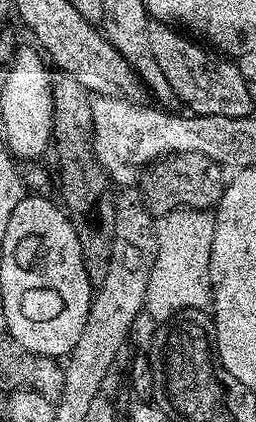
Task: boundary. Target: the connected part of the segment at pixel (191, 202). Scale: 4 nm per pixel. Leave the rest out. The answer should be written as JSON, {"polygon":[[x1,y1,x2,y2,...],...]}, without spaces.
{"polygon":[[181,152,160,158,143,171,137,183,143,196,143,203,152,216,168,214,184,208,210,211,219,205,224,185,224,167,218,162,209,160,209,156,201,156,201,152]]}

